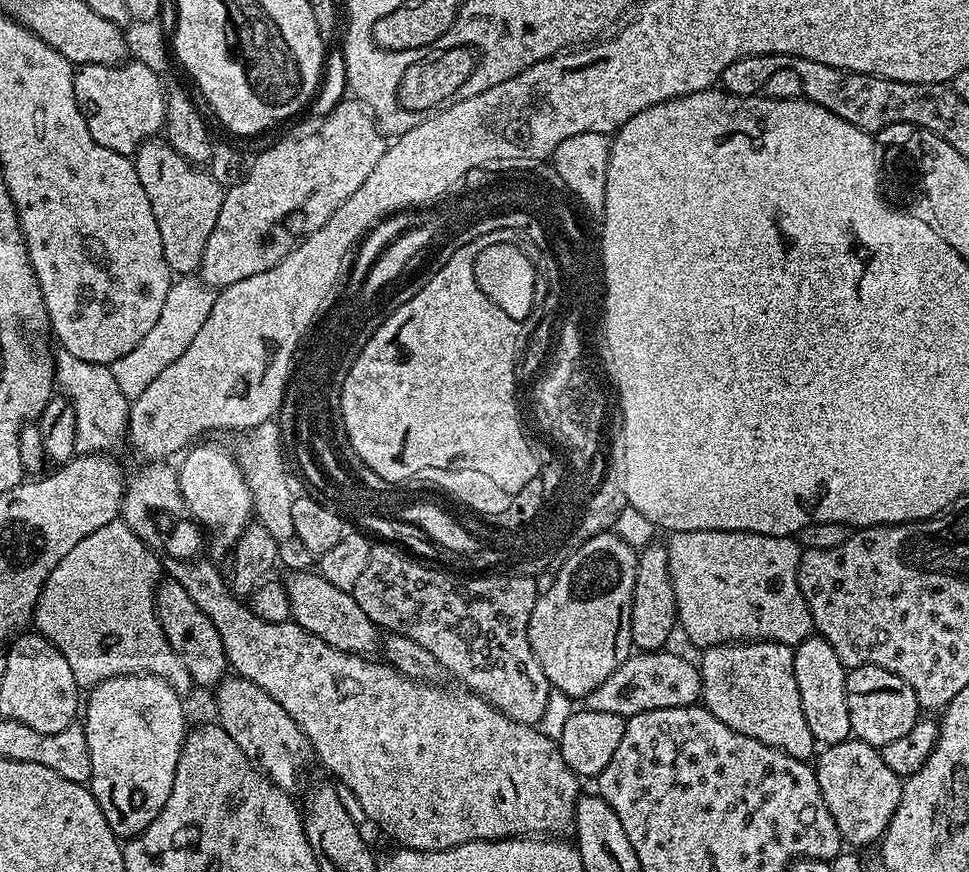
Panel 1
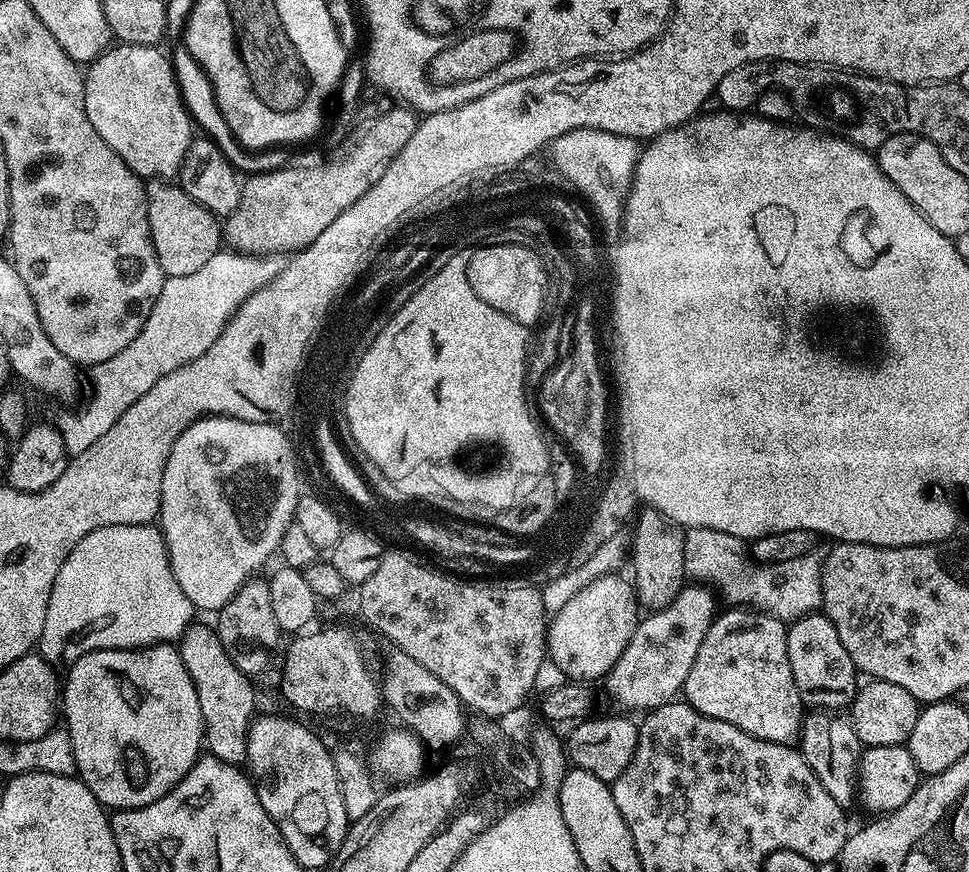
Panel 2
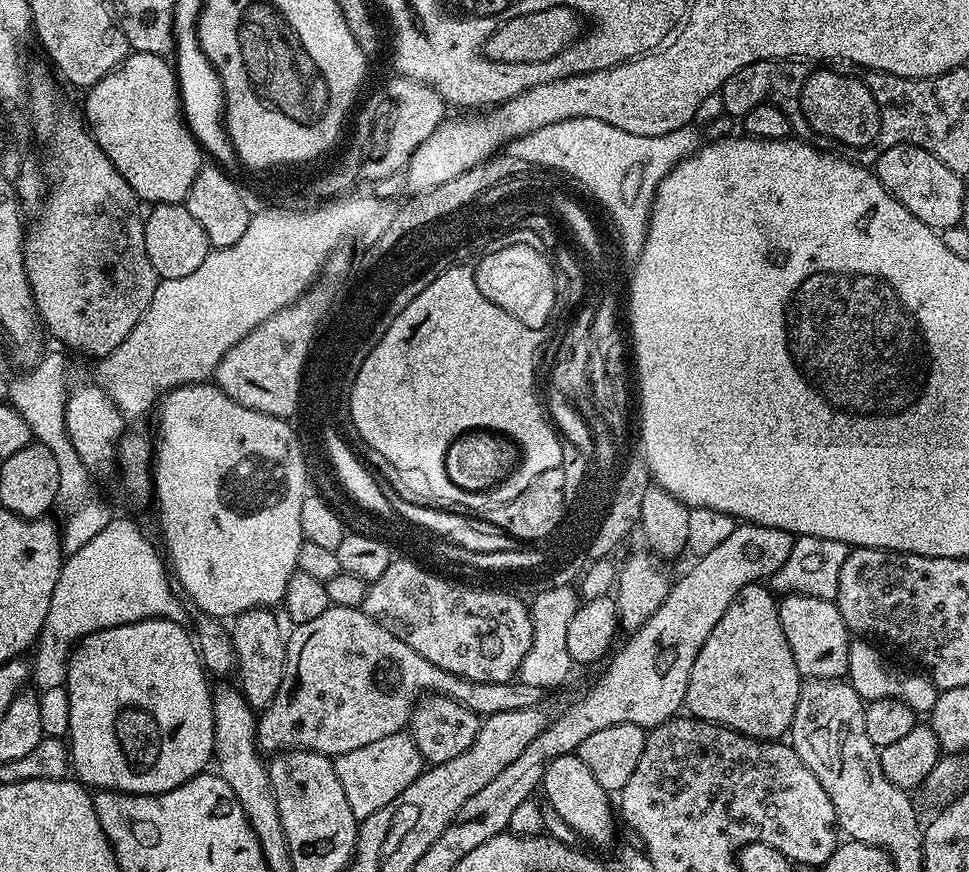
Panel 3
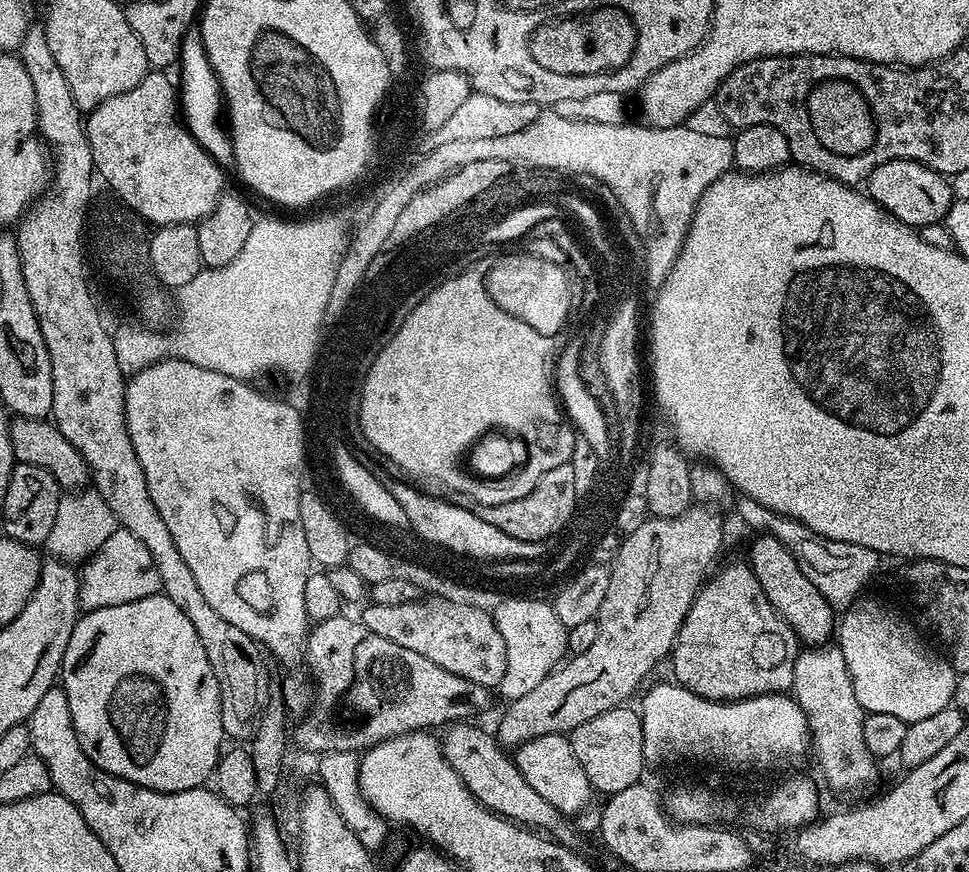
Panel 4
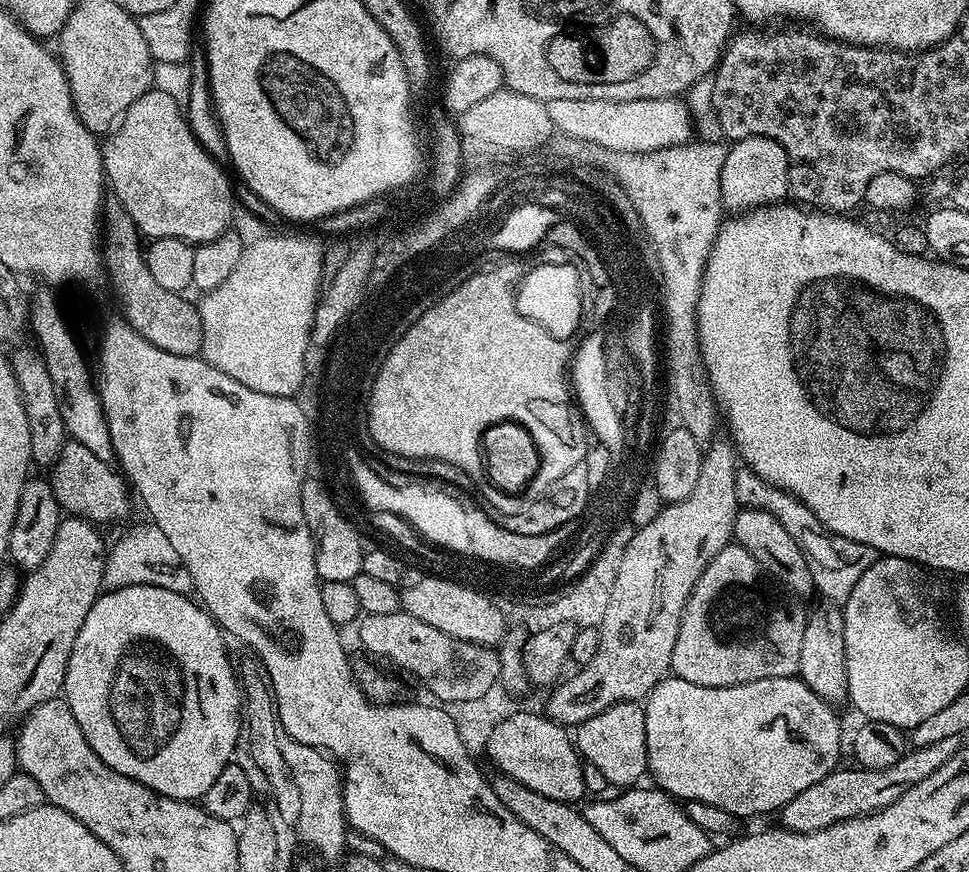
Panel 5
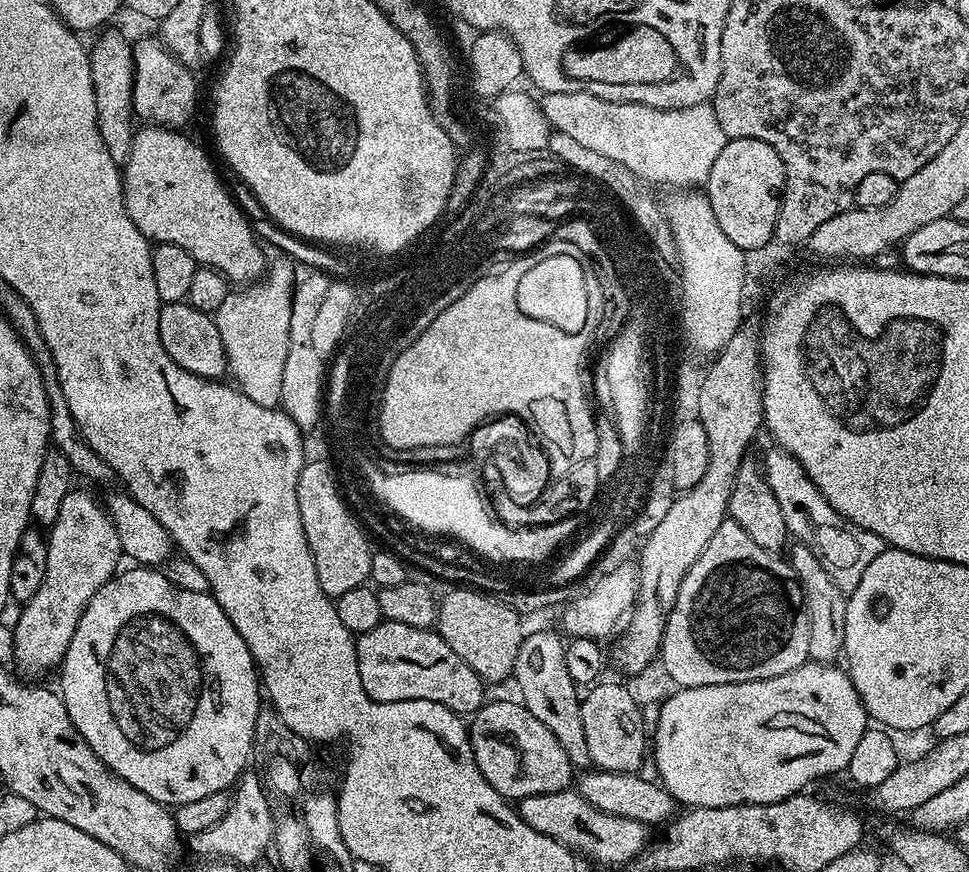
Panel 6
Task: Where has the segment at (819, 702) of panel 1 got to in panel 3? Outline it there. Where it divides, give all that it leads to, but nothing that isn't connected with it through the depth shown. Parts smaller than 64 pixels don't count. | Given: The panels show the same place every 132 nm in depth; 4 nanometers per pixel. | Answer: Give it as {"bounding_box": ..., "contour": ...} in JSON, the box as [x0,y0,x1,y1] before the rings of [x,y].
{"bounding_box":[779,594,850,680],"contour":[[[788,594],[779,601],[782,631],[790,642],[794,666],[809,680],[839,680],[848,674],[850,633],[838,606],[831,600]]]}

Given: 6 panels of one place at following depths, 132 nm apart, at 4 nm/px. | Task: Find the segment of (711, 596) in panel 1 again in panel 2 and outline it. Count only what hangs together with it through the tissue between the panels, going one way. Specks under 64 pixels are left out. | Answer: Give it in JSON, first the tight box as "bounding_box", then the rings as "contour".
{"bounding_box":[684,528,821,622],"contour":[[[689,528],[684,534],[684,570],[693,581],[709,589],[720,588],[725,605],[739,606],[745,610],[763,612],[765,616],[777,616],[779,620],[791,622],[811,616],[821,607],[819,555],[760,563],[753,557],[745,541],[734,538],[734,534],[722,534],[722,530]]]}

